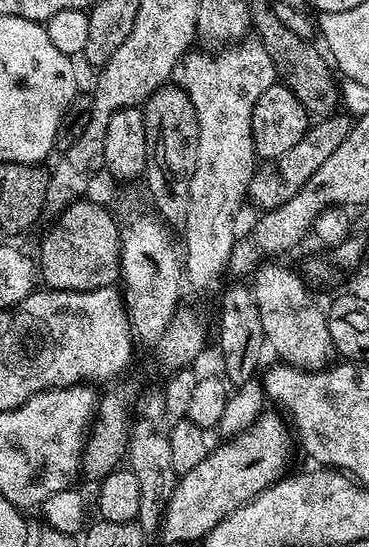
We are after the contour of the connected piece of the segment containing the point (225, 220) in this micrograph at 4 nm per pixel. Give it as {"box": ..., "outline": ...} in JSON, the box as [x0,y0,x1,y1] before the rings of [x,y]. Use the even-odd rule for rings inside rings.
{"box":[182,39,278,293],"outline":[[[241,39],[231,47],[225,48],[224,53],[219,57],[219,52],[216,51],[204,51],[208,53],[196,53],[192,51],[185,56],[182,62],[182,73],[184,69],[184,81],[182,81],[182,88],[188,93],[190,103],[196,108],[197,121],[198,121],[198,157],[197,157],[197,169],[194,171],[194,177],[190,182],[190,208],[187,209],[186,221],[182,228],[182,234],[184,234],[184,245],[188,248],[188,257],[186,253],[186,277],[192,280],[192,289],[196,293],[204,293],[207,289],[216,289],[220,285],[220,280],[226,276],[226,268],[228,266],[228,260],[230,259],[231,249],[234,247],[238,240],[238,233],[236,233],[236,212],[240,209],[240,204],[245,203],[246,194],[248,191],[248,184],[251,183],[252,177],[255,175],[258,168],[258,158],[256,155],[256,148],[254,147],[254,139],[252,138],[252,108],[254,103],[258,103],[258,99],[262,96],[262,91],[266,91],[266,87],[277,84],[278,78],[274,63],[271,62],[270,55],[260,40],[257,39]]]}

